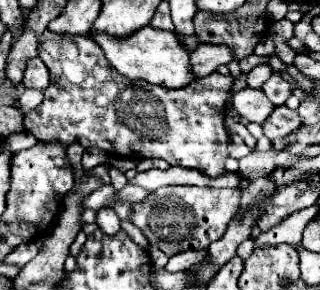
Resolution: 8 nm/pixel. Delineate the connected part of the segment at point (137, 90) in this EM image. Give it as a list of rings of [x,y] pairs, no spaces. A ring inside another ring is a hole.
[[[48,29],[44,31],[44,35],[40,35],[38,57],[50,69],[50,85],[44,91],[44,103],[36,111],[24,115],[24,127],[28,127],[28,131],[34,133],[40,141],[48,143],[52,139],[58,139],[66,147],[72,143],[80,143],[82,147],[100,147],[108,155],[124,159],[158,157],[168,161],[170,165],[200,169],[210,177],[226,173],[224,163],[228,159],[230,135],[224,127],[224,103],[234,85],[232,75],[220,75],[214,71],[212,75],[196,79],[196,83],[182,87],[180,91],[168,91],[164,87],[144,89],[144,83],[130,81],[116,69],[112,69],[102,49],[88,35],[56,35]]]

